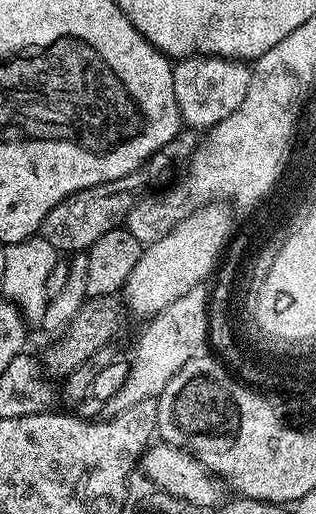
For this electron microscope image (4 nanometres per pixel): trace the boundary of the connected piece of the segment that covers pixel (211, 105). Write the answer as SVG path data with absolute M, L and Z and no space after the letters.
M189 55L173 66L173 93L177 96L180 120L191 127L216 127L229 113L245 101L251 80L251 67L238 59L224 59L221 55Z

